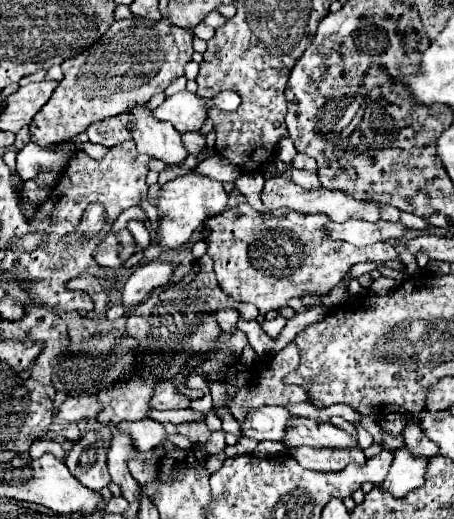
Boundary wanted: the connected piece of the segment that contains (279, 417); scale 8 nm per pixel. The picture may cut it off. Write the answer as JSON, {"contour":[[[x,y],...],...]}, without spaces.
{"contour":[[[264,406],[248,412],[242,428],[242,434],[254,440],[284,440],[288,420],[292,412],[284,406]]]}

